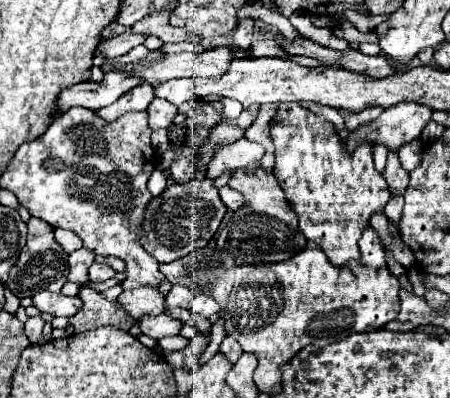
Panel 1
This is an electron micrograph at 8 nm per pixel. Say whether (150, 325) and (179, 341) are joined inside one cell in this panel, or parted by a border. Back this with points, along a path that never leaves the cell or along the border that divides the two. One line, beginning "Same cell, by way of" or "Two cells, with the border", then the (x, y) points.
Two cells, with the border (157, 341), (160, 338), (166, 336), (180, 334)

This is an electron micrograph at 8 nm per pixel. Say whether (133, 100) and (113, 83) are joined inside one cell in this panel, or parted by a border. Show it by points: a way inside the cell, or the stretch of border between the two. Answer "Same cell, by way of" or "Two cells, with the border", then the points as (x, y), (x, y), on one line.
Two cells, with the border (97, 111), (113, 104), (122, 94), (126, 94), (126, 92), (129, 92), (143, 81)

